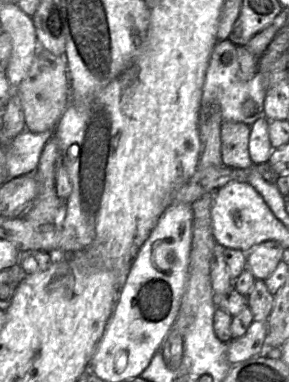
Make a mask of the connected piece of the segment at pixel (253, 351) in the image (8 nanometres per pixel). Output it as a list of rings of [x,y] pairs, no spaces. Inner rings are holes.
[[[253,320],[244,335],[228,342],[227,359],[230,364],[234,365],[259,356],[266,335],[267,323]]]

